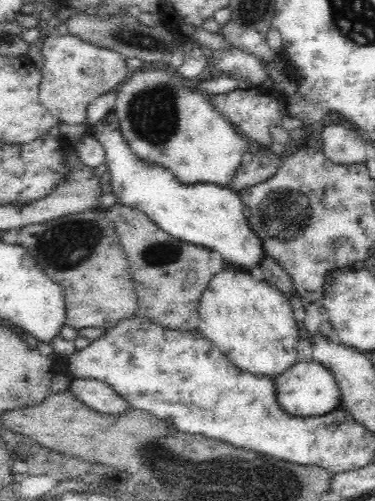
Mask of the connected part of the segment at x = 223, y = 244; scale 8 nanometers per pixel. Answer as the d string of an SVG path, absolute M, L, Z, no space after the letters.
M113 112L90 128L89 133L105 151L104 164L117 205L146 214L158 228L173 238L219 253L223 260L232 262L236 267L256 270L265 252L261 239L253 233L243 214L244 206L239 193L228 186L224 188L204 182L188 186L164 166L138 158L124 141Z

